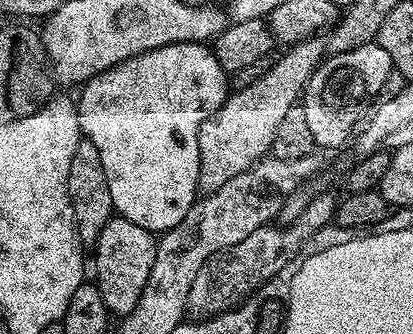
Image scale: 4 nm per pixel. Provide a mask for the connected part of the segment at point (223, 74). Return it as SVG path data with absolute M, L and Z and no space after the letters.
M181 42L180 44L168 44L162 48L156 48L155 50L149 50L143 54L132 56L128 60L108 68L102 74L89 78L84 83L81 87L82 95L76 98L78 128L81 137L85 141L96 144L96 152L100 152L100 164L104 164L104 176L108 184L108 192L112 192L112 204L115 211L121 217L132 220L132 224L140 224L140 228L145 230L165 232L176 228L176 224L180 224L180 220L184 220L184 216L188 216L188 212L192 209L200 194L198 188L198 177L200 176L198 133L202 125L226 102L228 97L226 82L228 86L227 71L222 69L222 65L218 62L218 58L214 55L214 51L209 45L200 42Z

